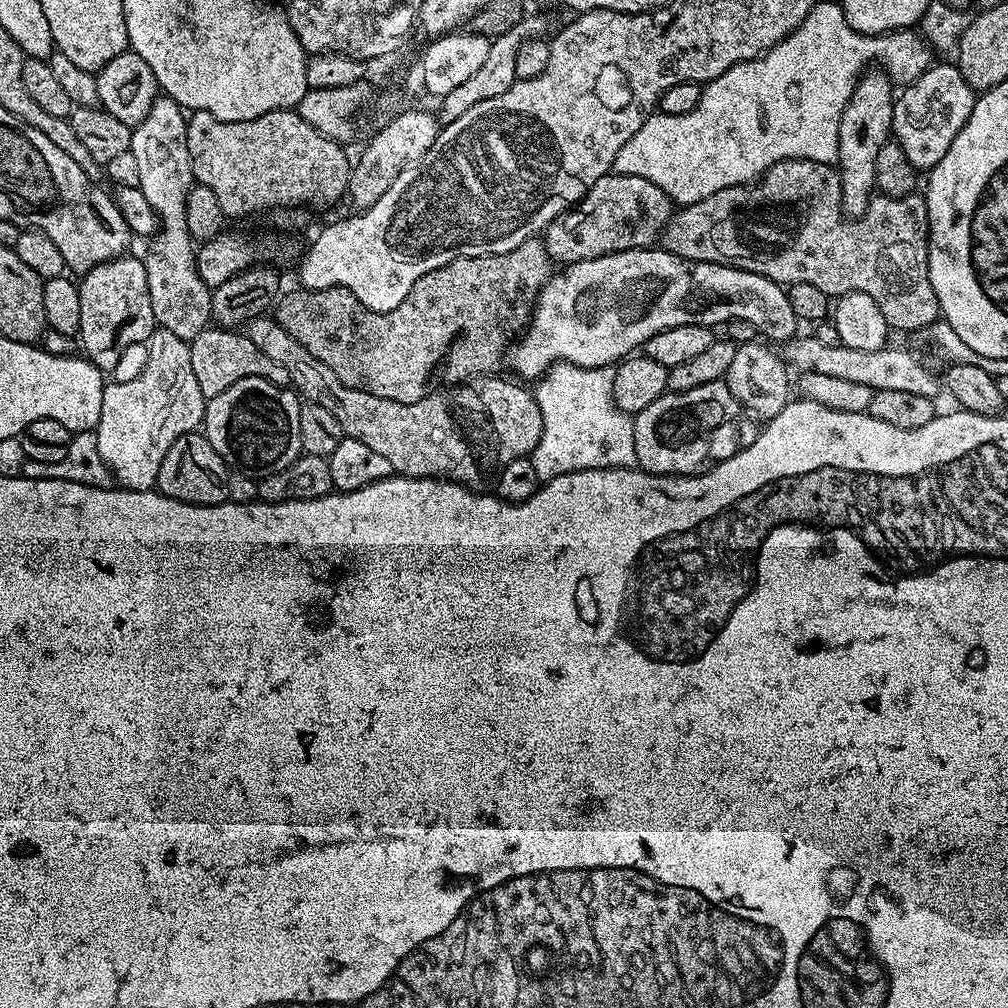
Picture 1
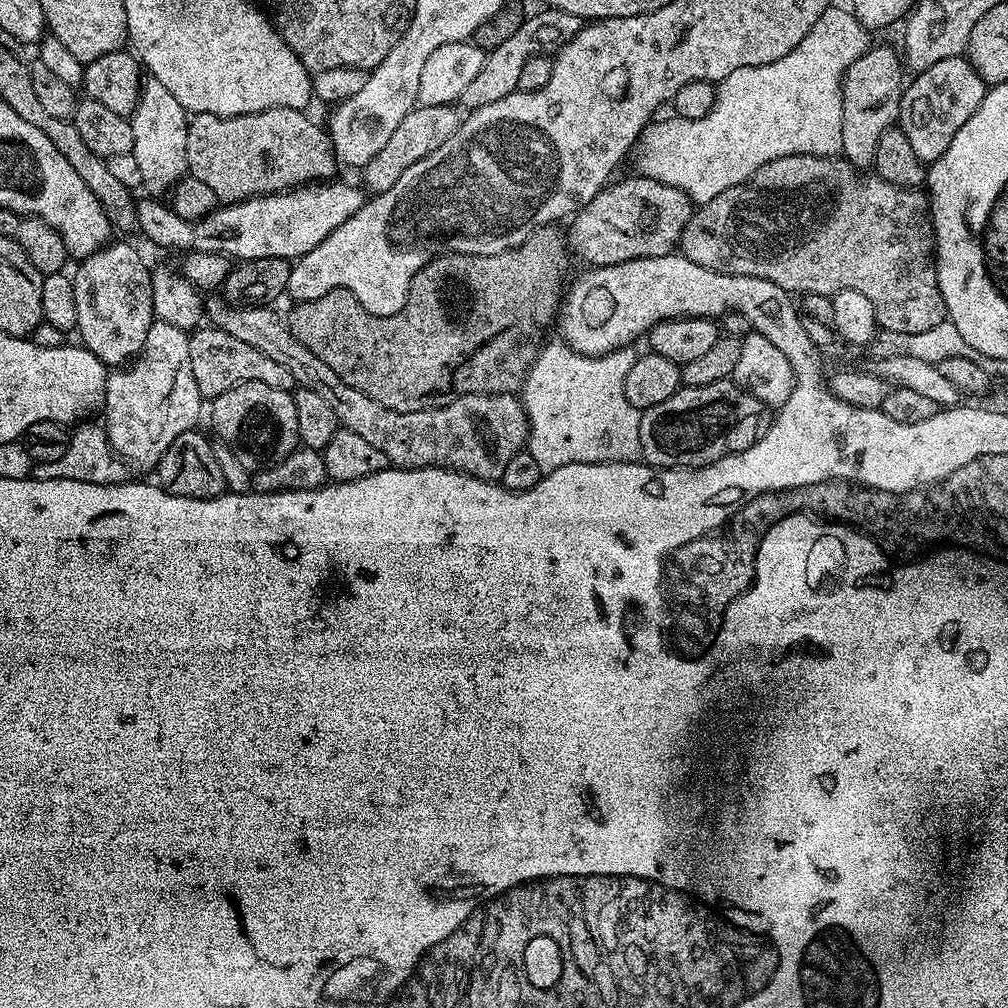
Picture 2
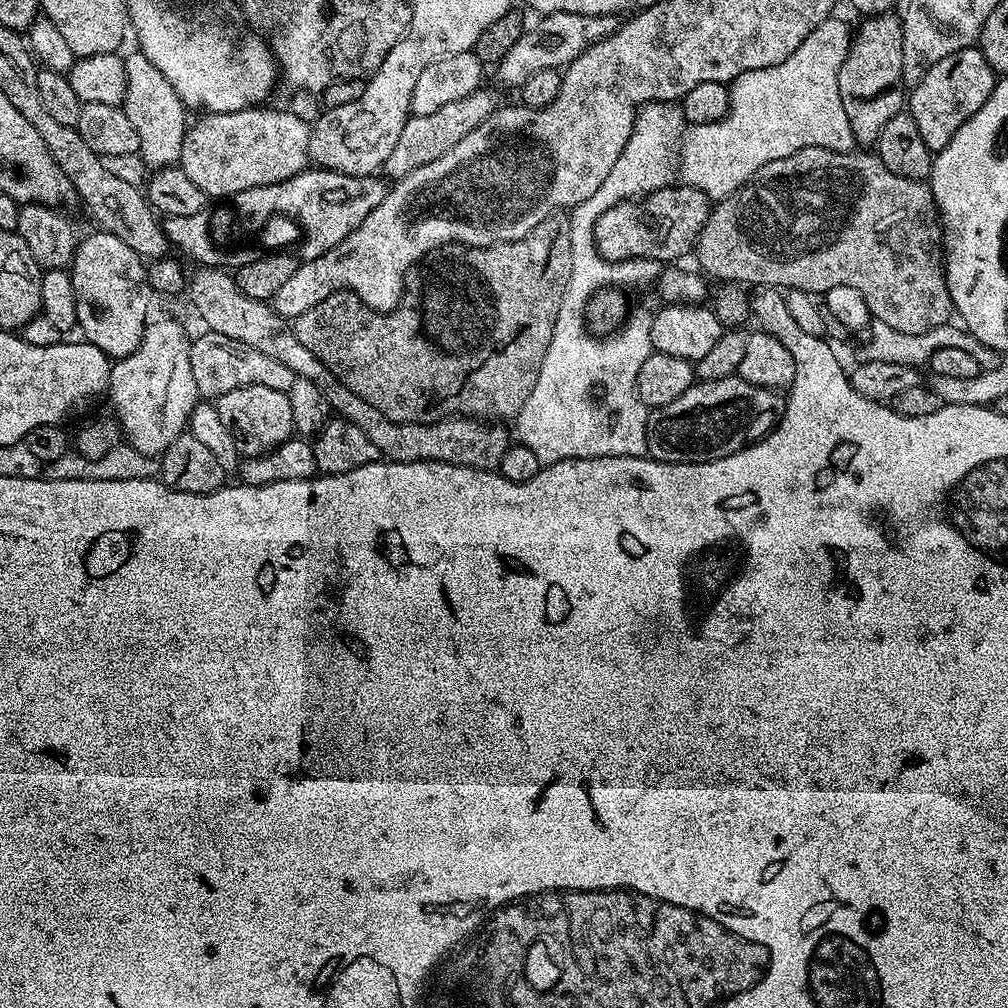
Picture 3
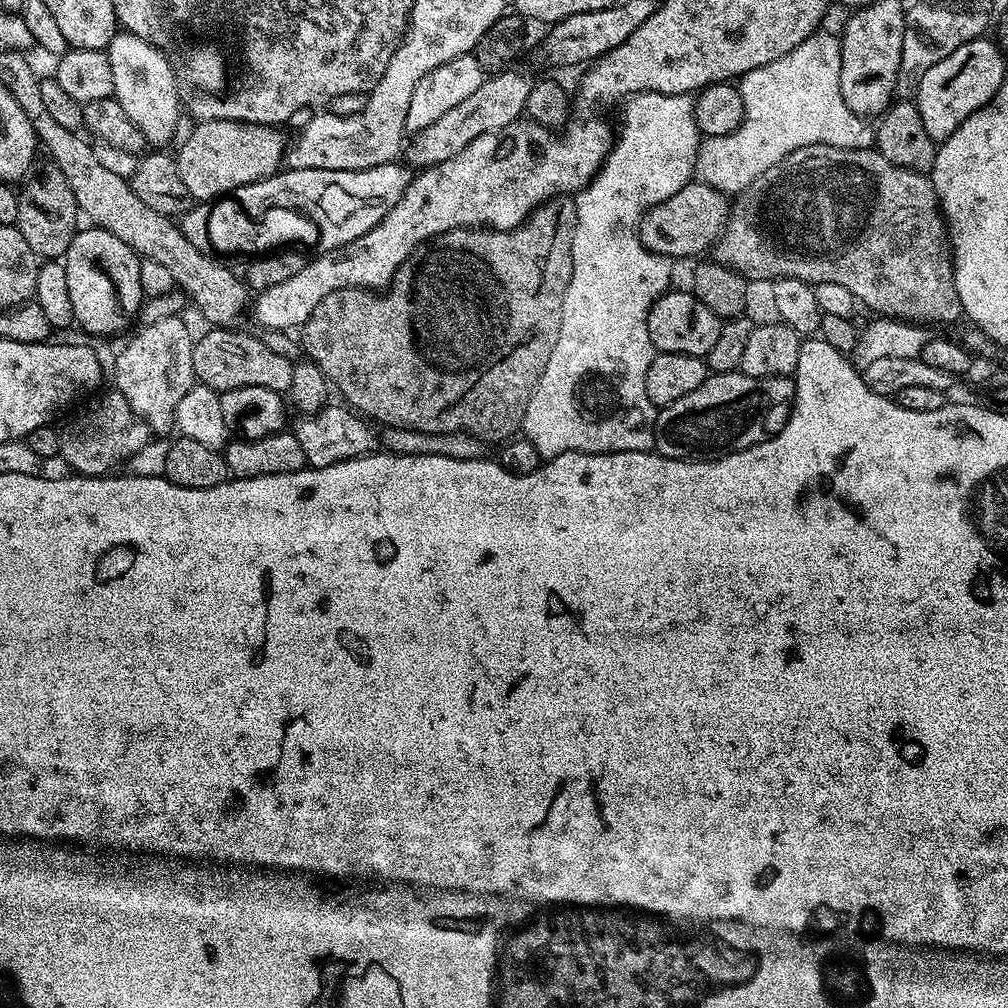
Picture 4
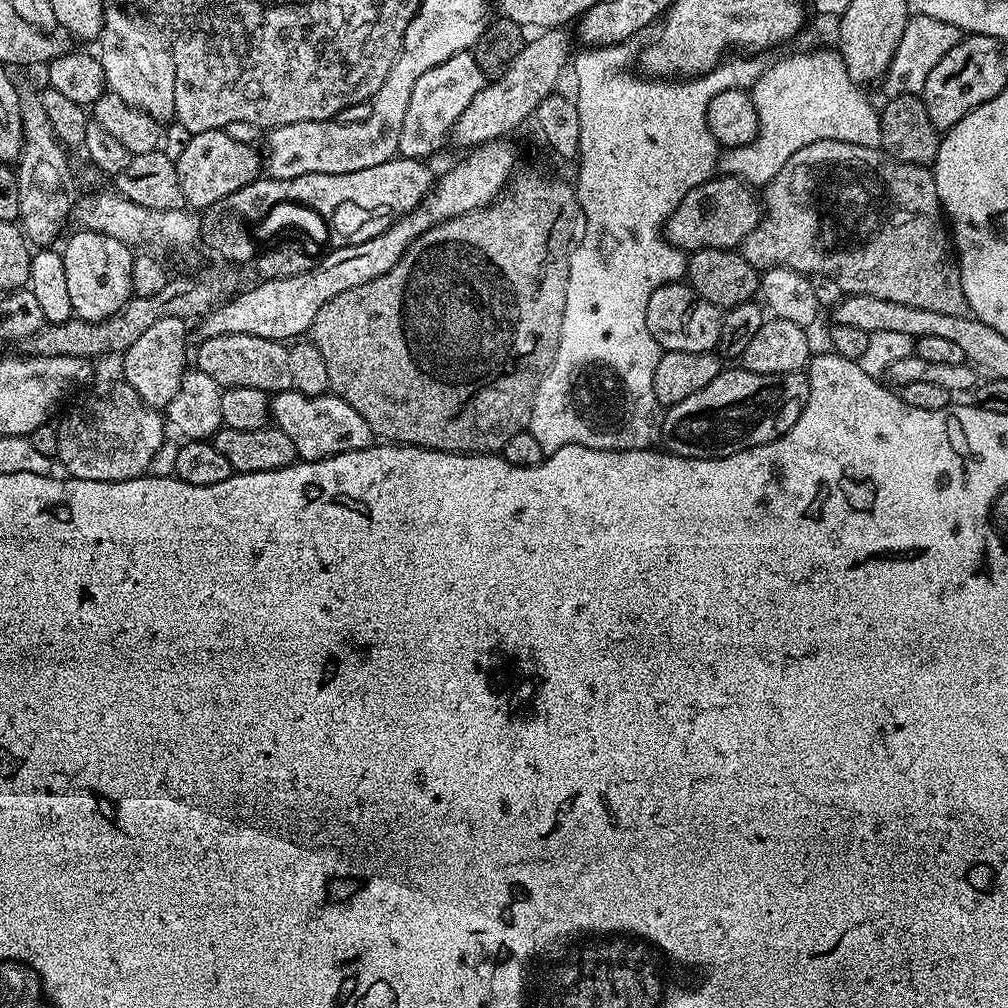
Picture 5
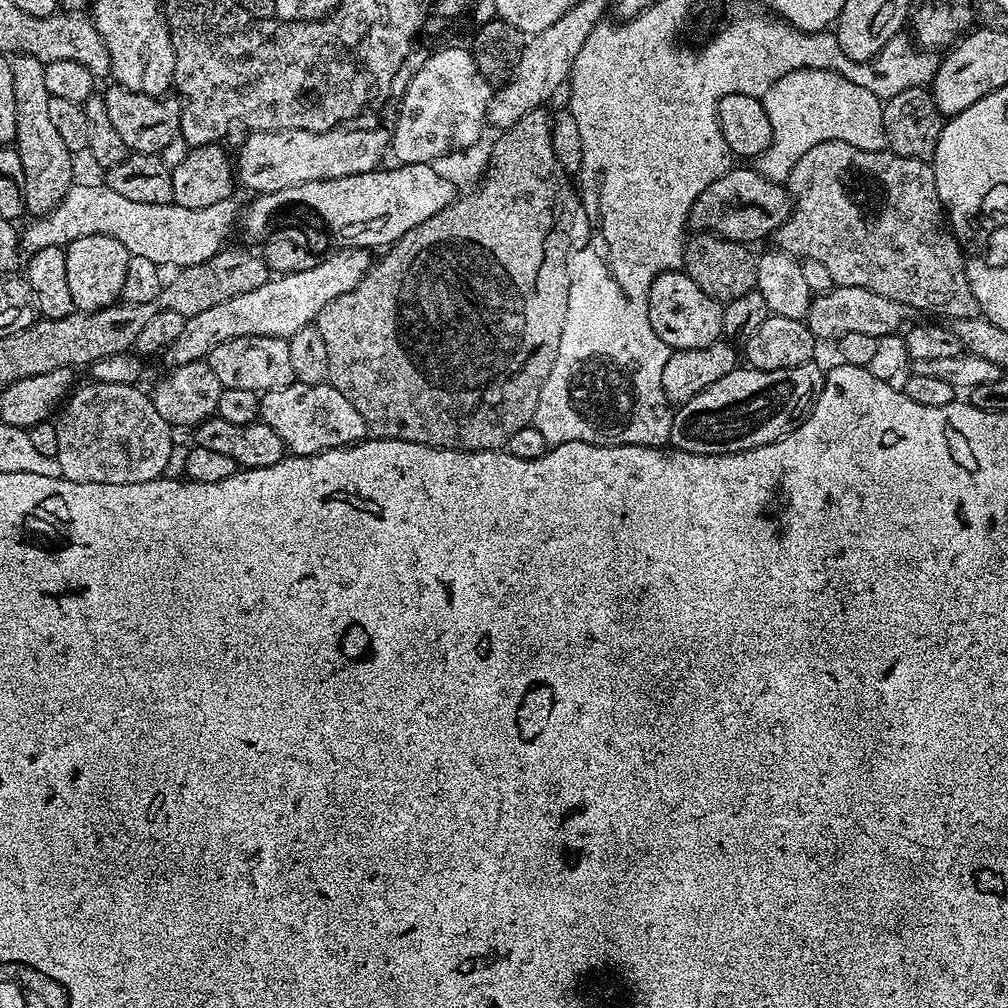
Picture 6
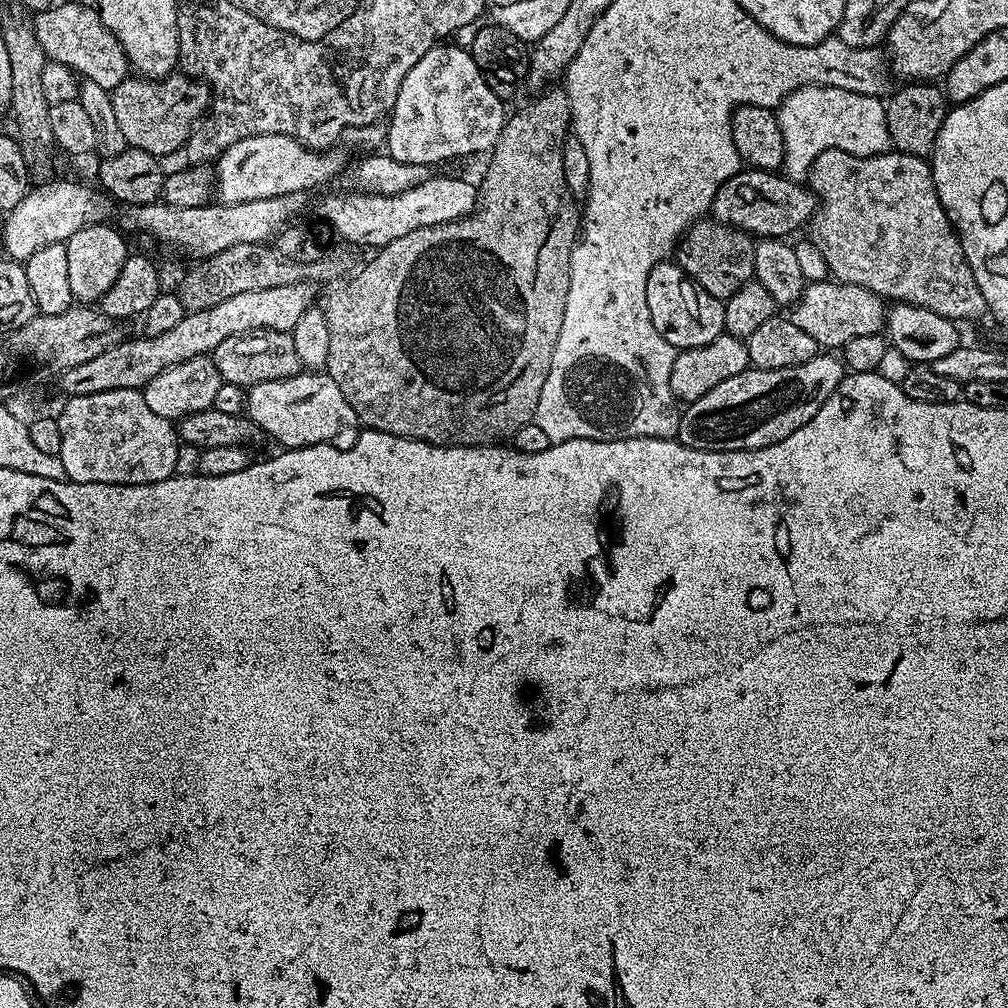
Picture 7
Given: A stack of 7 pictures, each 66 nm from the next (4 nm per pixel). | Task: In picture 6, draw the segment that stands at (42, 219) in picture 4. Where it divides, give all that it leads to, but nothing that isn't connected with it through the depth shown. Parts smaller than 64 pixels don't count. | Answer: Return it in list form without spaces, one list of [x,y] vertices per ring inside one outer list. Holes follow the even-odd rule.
[[[17,52],[10,59],[10,78],[14,78],[14,118],[16,138],[14,147],[22,158],[22,170],[26,170],[25,209],[33,217],[45,216],[68,192],[74,183],[72,177],[72,153],[62,142],[58,129],[50,119],[50,93],[46,90],[44,64],[25,52]]]

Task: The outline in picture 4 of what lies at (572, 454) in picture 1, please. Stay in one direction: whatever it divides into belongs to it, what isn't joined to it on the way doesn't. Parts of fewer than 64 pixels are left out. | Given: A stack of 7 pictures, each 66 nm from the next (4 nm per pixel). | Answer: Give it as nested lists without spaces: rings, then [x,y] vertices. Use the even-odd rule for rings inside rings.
[[[637,92],[623,101],[624,117],[618,124],[618,135],[615,137],[612,149],[604,159],[604,165],[598,169],[596,176],[587,186],[575,193],[576,225],[572,239],[572,277],[566,286],[566,298],[562,302],[562,330],[558,330],[558,342],[554,342],[554,350],[550,354],[550,362],[546,362],[546,370],[542,370],[542,378],[526,406],[526,414],[522,425],[523,435],[534,442],[534,450],[544,460],[553,460],[558,454],[567,452],[651,452],[656,443],[656,413],[654,402],[650,402],[650,394],[646,394],[646,370],[650,370],[650,362],[657,351],[650,342],[648,329],[648,312],[652,303],[665,292],[669,291],[672,280],[673,257],[651,252],[640,242],[640,220],[658,202],[678,194],[682,186],[693,183],[696,176],[696,155],[700,149],[701,135],[694,120],[694,103],[691,95],[658,94],[657,92]]]

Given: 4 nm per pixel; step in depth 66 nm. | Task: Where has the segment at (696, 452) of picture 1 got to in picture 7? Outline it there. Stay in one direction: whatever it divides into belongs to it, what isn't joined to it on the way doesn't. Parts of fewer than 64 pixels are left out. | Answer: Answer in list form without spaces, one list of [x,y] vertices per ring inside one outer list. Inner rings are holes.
[[[818,354],[793,368],[762,370],[749,366],[742,374],[718,382],[710,394],[702,394],[680,413],[679,441],[694,450],[737,452],[782,442],[794,430],[806,426],[834,394],[846,375],[843,359],[836,354]]]

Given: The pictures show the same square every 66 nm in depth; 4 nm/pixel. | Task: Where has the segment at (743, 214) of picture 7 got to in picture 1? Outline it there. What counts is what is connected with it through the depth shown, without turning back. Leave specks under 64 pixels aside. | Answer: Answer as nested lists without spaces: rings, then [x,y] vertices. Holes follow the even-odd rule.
[[[609,174],[598,178],[579,204],[563,212],[557,220],[550,221],[542,239],[548,257],[557,265],[577,264],[606,254],[653,247],[673,211],[672,199],[658,190],[654,182],[646,182],[646,178],[637,176]]]

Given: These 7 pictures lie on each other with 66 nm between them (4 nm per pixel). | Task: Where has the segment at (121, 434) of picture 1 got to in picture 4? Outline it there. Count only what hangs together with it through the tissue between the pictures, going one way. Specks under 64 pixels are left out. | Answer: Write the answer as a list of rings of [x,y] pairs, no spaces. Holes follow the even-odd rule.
[[[171,316],[162,318],[162,322],[144,324],[141,332],[117,354],[112,368],[116,375],[115,391],[124,395],[134,414],[156,434],[173,431],[178,402],[182,402],[186,390],[196,380],[192,357],[194,335],[182,321],[180,316]]]

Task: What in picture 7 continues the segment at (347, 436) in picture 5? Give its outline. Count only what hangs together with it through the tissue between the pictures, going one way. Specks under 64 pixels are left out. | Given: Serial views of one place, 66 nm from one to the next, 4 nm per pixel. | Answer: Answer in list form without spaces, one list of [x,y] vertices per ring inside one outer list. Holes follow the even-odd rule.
[[[302,370],[297,376],[290,378],[278,378],[274,382],[258,382],[253,388],[247,389],[244,397],[246,415],[255,422],[257,429],[268,436],[273,436],[280,443],[281,449],[305,448],[311,444],[326,444],[335,441],[336,435],[343,430],[347,424],[357,423],[354,410],[350,402],[338,390],[338,382],[330,378],[327,371]]]

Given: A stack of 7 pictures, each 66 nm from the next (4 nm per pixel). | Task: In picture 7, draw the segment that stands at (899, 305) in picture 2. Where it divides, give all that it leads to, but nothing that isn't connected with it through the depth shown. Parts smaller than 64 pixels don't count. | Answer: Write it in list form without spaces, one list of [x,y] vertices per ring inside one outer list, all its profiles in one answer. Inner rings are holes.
[[[826,150],[813,162],[806,184],[818,201],[810,221],[810,239],[818,246],[822,258],[826,258],[829,273],[839,283],[862,286],[885,301],[922,306],[957,322],[989,315],[986,298],[982,298],[982,290],[978,290],[978,282],[974,282],[960,239],[938,198],[931,163],[925,157],[895,150],[881,156],[855,156],[842,150]]]

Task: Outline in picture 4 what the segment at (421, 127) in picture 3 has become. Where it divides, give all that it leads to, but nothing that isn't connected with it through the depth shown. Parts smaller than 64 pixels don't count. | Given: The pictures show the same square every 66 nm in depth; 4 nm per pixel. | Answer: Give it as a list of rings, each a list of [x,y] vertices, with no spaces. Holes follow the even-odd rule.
[[[505,70],[489,75],[482,82],[482,86],[478,86],[478,90],[470,94],[470,98],[446,110],[446,114],[442,114],[438,122],[426,126],[426,130],[415,133],[406,144],[406,156],[408,152],[409,160],[407,163],[416,170],[433,168],[436,164],[454,158],[454,154],[462,154],[462,150],[466,150],[466,146],[470,146],[474,138],[482,138],[482,134],[490,134],[521,119],[525,115],[526,98],[530,98],[534,80],[526,73],[516,71]]]

